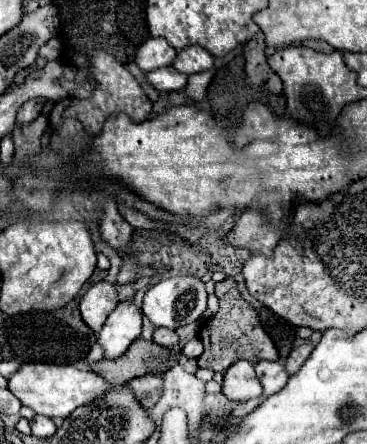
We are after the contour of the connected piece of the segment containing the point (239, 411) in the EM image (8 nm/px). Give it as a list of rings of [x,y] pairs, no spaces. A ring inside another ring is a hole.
[[[253,398],[243,404],[239,404],[230,412],[231,418],[243,417],[258,407],[261,403],[261,398]]]

